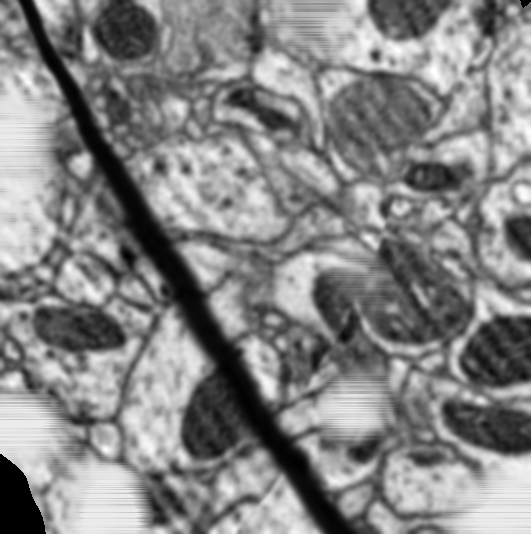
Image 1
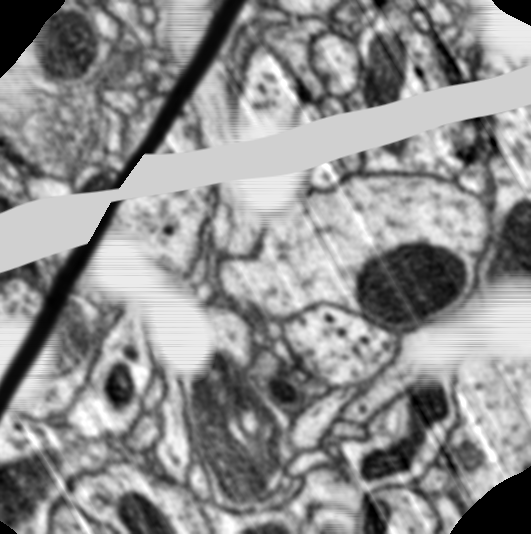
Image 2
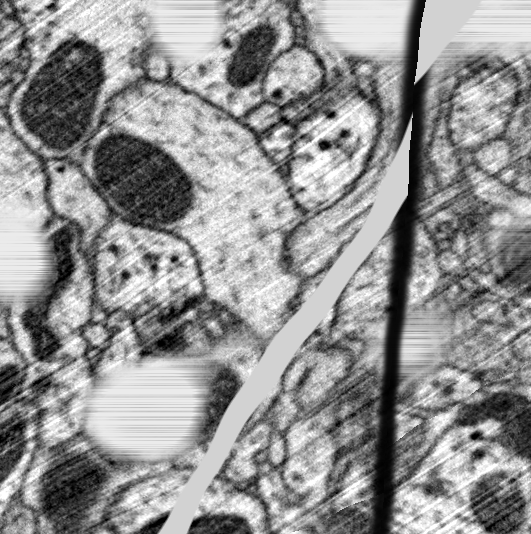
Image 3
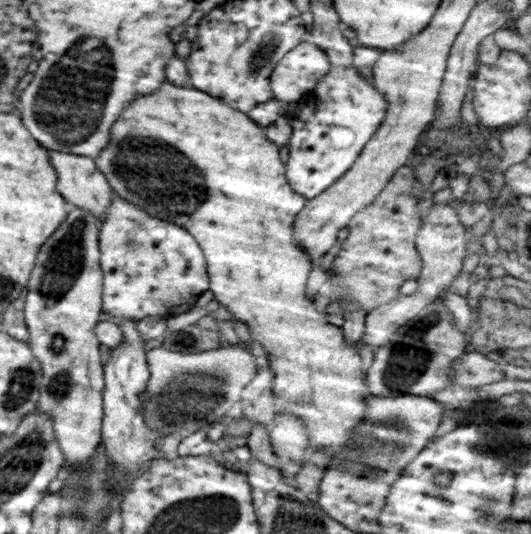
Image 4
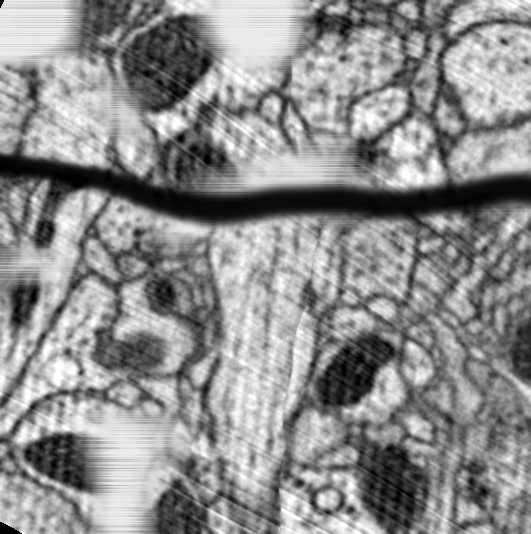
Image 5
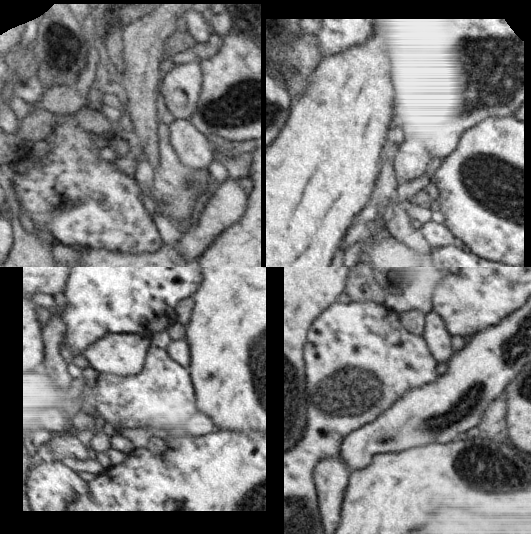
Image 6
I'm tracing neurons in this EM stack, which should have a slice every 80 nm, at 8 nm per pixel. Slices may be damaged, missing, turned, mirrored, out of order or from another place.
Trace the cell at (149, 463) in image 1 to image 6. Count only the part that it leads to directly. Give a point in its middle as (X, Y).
(251, 357)

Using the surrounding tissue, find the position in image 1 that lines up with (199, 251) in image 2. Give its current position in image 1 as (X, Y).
(234, 243)

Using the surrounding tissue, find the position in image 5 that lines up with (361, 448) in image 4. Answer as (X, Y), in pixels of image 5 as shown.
(269, 477)

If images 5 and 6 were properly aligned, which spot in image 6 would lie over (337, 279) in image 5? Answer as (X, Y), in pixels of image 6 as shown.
(223, 188)

